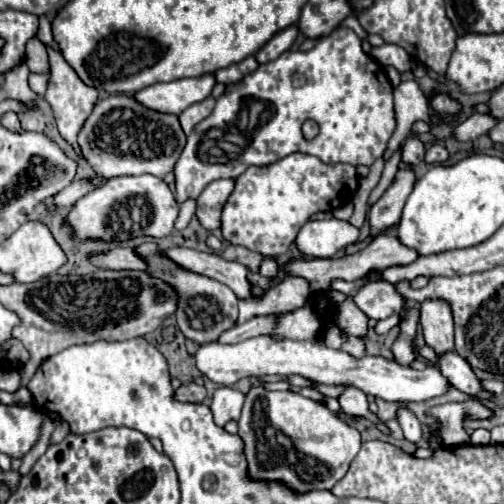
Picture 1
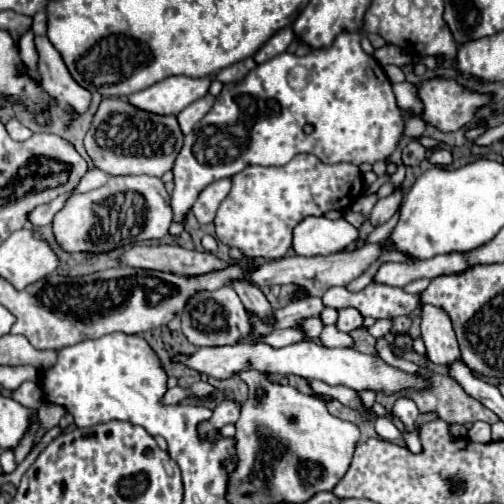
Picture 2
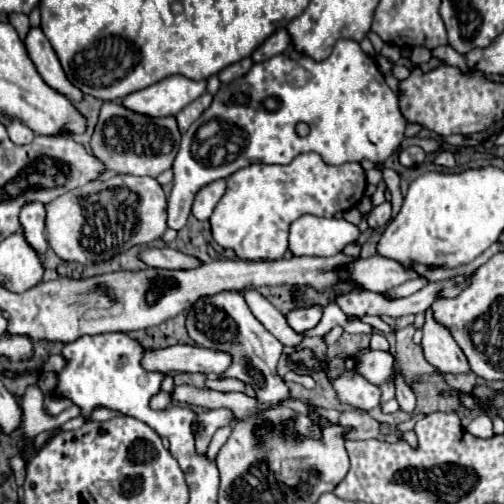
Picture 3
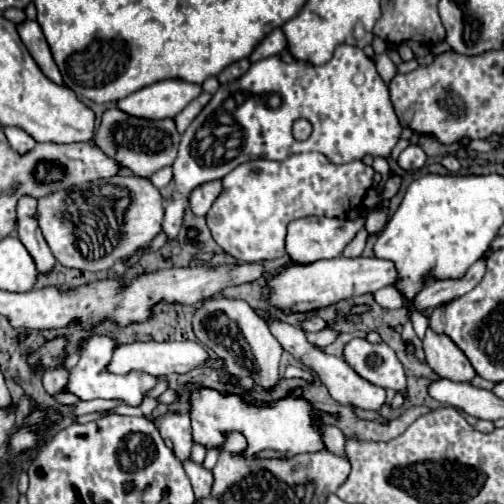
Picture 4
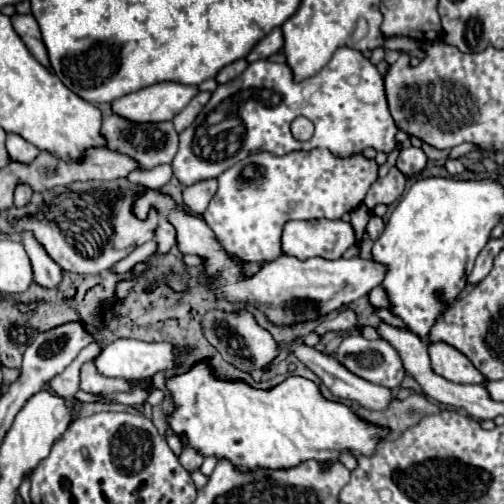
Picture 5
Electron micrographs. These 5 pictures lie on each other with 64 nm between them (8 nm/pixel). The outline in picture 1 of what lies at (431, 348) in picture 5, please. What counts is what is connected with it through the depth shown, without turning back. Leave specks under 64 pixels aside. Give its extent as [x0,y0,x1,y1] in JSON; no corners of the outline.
[420,300,454,358]

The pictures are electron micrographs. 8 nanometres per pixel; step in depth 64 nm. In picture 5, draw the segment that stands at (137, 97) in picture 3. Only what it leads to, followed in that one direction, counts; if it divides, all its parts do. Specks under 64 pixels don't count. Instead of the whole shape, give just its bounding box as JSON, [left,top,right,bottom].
[112,82,198,124]

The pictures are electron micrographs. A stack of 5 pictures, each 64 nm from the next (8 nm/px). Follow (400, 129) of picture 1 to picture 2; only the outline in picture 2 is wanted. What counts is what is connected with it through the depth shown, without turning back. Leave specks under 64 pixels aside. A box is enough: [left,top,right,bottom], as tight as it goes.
[392,81,422,116]

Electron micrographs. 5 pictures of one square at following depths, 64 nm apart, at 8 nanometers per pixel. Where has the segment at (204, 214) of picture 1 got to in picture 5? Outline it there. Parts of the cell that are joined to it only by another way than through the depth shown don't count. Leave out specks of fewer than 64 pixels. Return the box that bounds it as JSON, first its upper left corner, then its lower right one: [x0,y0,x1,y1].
[182,180,218,214]

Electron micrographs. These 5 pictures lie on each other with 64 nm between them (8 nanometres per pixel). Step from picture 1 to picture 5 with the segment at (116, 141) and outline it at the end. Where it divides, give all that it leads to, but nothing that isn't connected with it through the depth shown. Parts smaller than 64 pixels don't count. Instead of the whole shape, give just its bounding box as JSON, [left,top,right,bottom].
[102,114,178,170]

